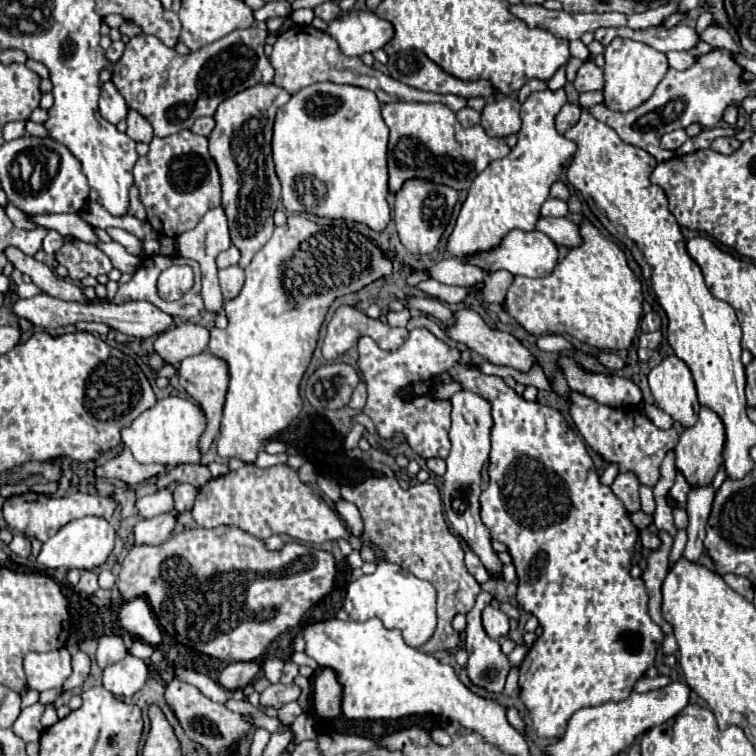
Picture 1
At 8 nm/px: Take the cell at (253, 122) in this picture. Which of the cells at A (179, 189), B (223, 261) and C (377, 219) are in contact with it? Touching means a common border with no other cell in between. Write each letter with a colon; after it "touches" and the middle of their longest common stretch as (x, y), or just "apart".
A: touches (217, 168)
B: touches (238, 251)
C: touches (271, 151)

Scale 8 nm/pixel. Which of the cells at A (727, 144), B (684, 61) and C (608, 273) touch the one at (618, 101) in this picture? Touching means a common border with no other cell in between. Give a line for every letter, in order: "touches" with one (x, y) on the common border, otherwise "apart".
A: apart
B: touches (667, 60)
C: apart

